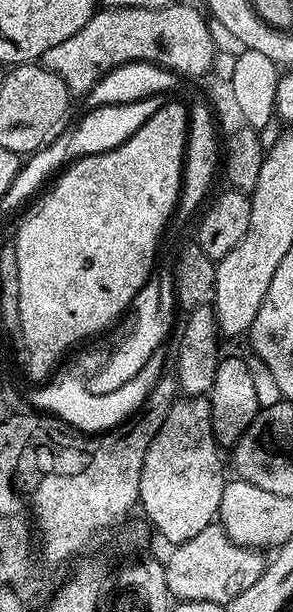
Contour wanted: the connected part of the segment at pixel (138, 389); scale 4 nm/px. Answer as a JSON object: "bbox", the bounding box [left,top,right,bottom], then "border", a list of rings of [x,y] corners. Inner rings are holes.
{"bbox":[41,349,165,435],"border":[[[161,349],[153,352],[151,359],[143,365],[142,371],[135,375],[134,381],[131,381],[129,385],[125,385],[125,389],[113,393],[113,397],[92,398],[89,397],[89,393],[85,393],[85,390],[81,389],[81,385],[73,385],[72,381],[61,382],[58,379],[53,379],[53,389],[47,389],[45,393],[41,393],[41,401],[45,401],[45,411],[54,416],[60,416],[62,421],[68,423],[70,428],[78,432],[89,435],[108,432],[118,425],[124,424],[133,413],[144,405],[149,397],[150,390],[164,374],[164,353],[165,351]],[[72,389],[77,389],[77,393],[72,393]],[[69,405],[72,405],[72,409],[77,409],[77,413],[70,413],[65,410]]]}

